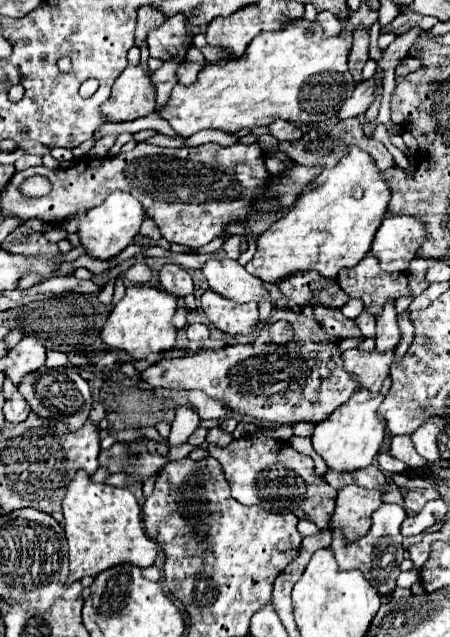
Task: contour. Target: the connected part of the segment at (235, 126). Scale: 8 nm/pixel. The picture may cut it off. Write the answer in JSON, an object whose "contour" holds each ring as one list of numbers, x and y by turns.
{"contour":[[289,25,279,33,263,33,251,41,245,57,239,61,225,59,221,65,207,65,201,71,199,81,193,85,177,83,171,91,169,101,159,109,159,115,171,123,171,127,181,137,191,137,201,129,221,129,229,133,237,133,241,129,251,129,259,125,269,125,275,119,285,119,297,125,315,125,335,117,339,107,353,95,351,89,351,73,347,69,347,55,351,51,351,43,341,35,327,37,319,25,311,29,303,29,299,25]]}

